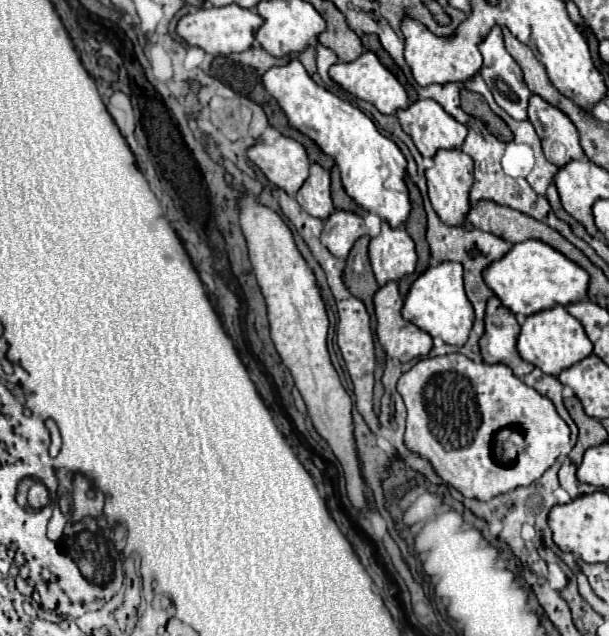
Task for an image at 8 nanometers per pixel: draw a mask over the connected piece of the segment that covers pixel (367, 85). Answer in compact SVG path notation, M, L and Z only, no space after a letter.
M363 52L357 60L353 62L337 62L335 66L331 66L329 76L347 92L351 92L353 96L371 102L381 114L395 114L401 108L409 106L409 98L405 88L399 84L399 80L379 62L379 58L373 52Z

